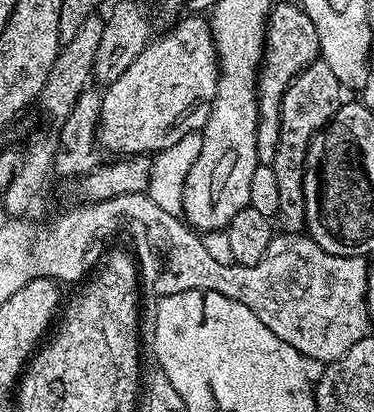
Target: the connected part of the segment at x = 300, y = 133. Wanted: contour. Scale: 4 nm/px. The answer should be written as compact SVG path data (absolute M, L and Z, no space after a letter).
M316 60L311 66L305 67L299 75L289 84L289 88L285 92L283 97L283 103L281 104L281 132L279 133L279 139L277 140L277 152L273 156L273 160L270 162L270 166L273 168L273 176L277 176L277 200L279 201L279 212L277 215L277 222L279 221L283 228L281 228L284 235L306 235L307 230L307 202L309 206L309 198L305 193L305 175L307 173L307 153L311 151L311 141L323 131L333 120L333 116L339 111L339 107L343 105L345 101L345 88L337 80L337 76L333 76L332 70L329 69L329 64L325 64L322 60Z

